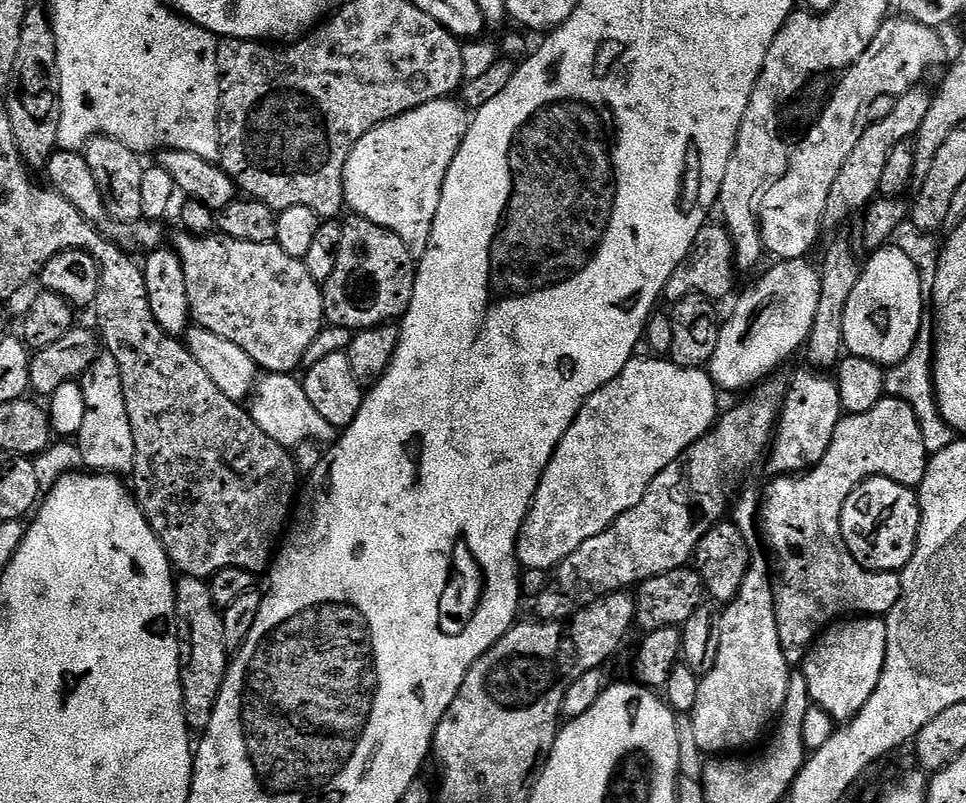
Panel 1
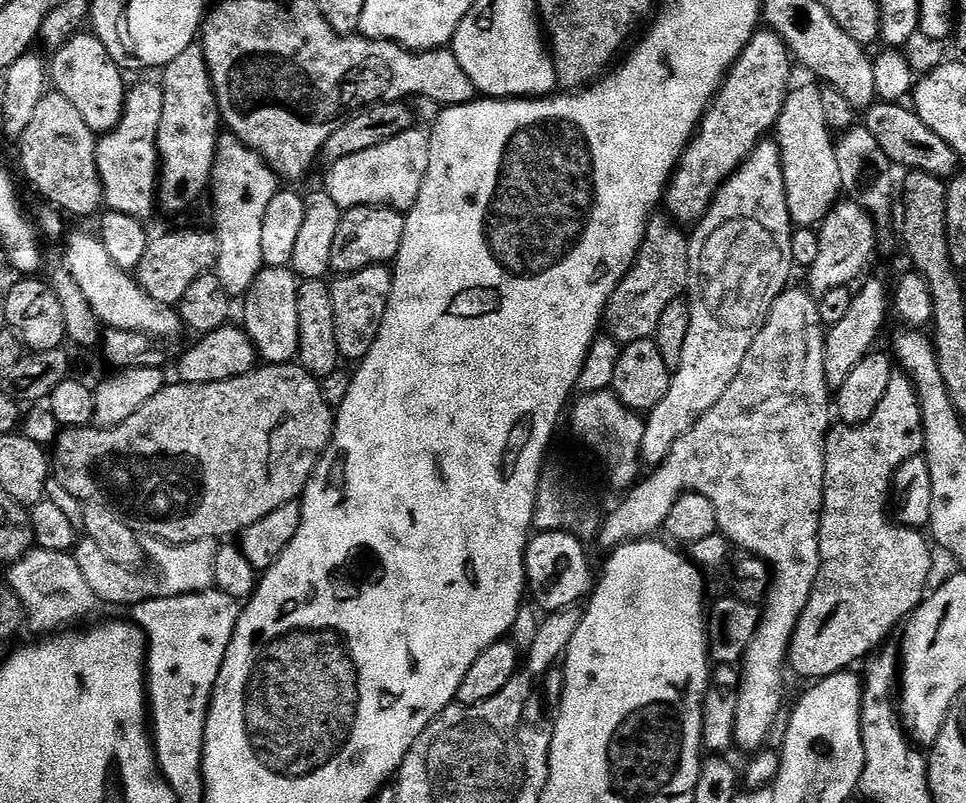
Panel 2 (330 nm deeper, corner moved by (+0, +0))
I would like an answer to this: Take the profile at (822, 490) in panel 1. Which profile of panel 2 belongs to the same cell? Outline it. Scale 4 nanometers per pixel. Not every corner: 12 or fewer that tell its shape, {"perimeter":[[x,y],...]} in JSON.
{"perimeter":[[893,371],[824,440],[820,569],[788,647],[807,682],[871,657],[929,591],[929,537],[890,515],[924,451]]}

